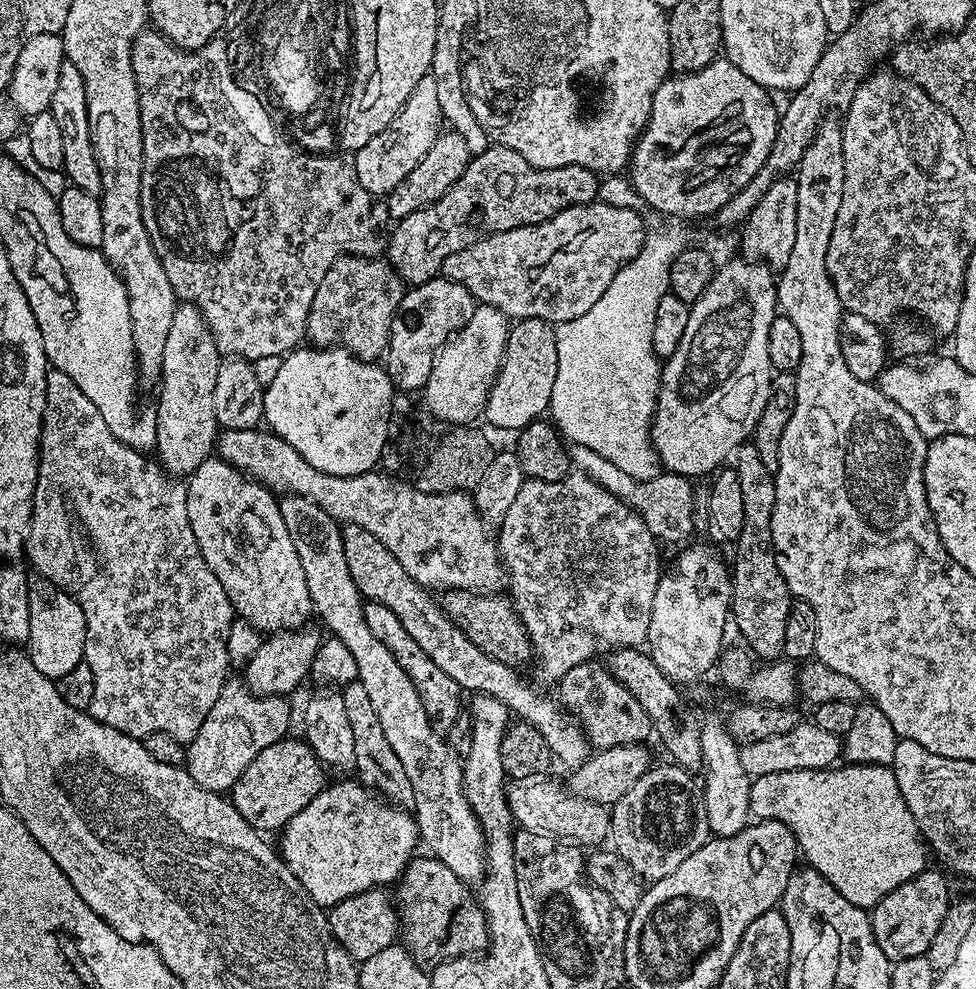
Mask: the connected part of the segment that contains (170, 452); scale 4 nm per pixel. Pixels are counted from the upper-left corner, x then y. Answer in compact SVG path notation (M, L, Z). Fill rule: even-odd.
M177 303L176 309L172 314L170 322L170 334L166 337L166 346L162 346L162 374L160 375L160 383L158 391L160 397L156 400L156 412L154 411L154 419L156 422L156 447L154 449L155 459L158 461L161 468L173 478L187 478L191 476L194 470L198 470L198 466L206 459L213 455L216 441L218 439L218 425L216 415L214 414L214 382L218 382L218 366L221 362L220 351L216 348L214 338L210 334L210 330L206 326L206 322L202 318L202 314L193 304Z

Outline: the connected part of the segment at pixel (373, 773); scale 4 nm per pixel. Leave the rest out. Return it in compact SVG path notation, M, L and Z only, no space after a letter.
M353 682L343 685L342 691L346 702L346 719L350 721L350 730L354 730L354 772L359 783L369 790L375 790L383 799L397 806L411 805L410 778L406 778L406 769L402 767L402 762L398 762L398 754L394 754L390 742L386 742L386 734L382 734L378 714L374 711L366 689L358 682Z

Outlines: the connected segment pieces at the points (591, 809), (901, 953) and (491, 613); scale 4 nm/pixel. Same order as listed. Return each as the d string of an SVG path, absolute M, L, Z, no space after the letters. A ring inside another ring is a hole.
M531 776L530 778L526 778L525 780L512 780L511 783L507 785L506 791L508 793L508 805L510 806L510 810L512 811L512 819L515 821L517 825L525 832L544 832L547 836L555 836L559 839L569 841L574 844L578 844L581 846L589 846L588 844L596 844L592 846L600 846L600 844L609 839L610 836L610 812L605 805L595 804L594 802L586 802L582 798L578 798L574 793L568 791L567 787L563 783L560 784L556 780L548 780L549 778L545 778L544 776Z
M931 870L920 872L910 882L890 890L870 910L872 933L878 946L882 946L882 954L886 954L889 962L925 955L930 942L934 942L934 934L938 934L938 926L942 926L942 918L946 918L949 903L947 878Z
M449 588L439 597L440 607L450 618L450 622L454 624L462 632L466 634L466 638L470 638L470 642L474 642L474 646L478 646L486 654L490 654L490 658L494 658L503 664L511 664L513 666L521 666L533 659L534 653L532 643L529 642L526 630L520 621L520 615L512 607L511 599L496 595L485 594L480 590L471 588Z

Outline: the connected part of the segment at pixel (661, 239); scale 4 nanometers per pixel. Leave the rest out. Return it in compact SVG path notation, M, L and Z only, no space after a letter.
M656 232L653 236L651 233L640 253L614 274L614 282L606 286L606 294L586 314L555 325L558 374L554 378L551 419L565 441L590 446L594 454L602 454L602 458L614 462L618 470L626 470L635 480L649 480L662 471L660 455L652 449L652 415L662 371L661 357L654 350L654 318L658 302L670 292L670 266L685 247L686 240L676 232Z

